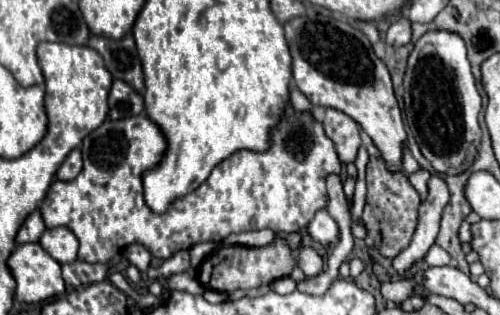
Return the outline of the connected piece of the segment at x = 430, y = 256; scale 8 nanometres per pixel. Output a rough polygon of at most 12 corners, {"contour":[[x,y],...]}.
{"contour":[[438,244],[428,250],[428,266],[452,264],[450,254]]}

